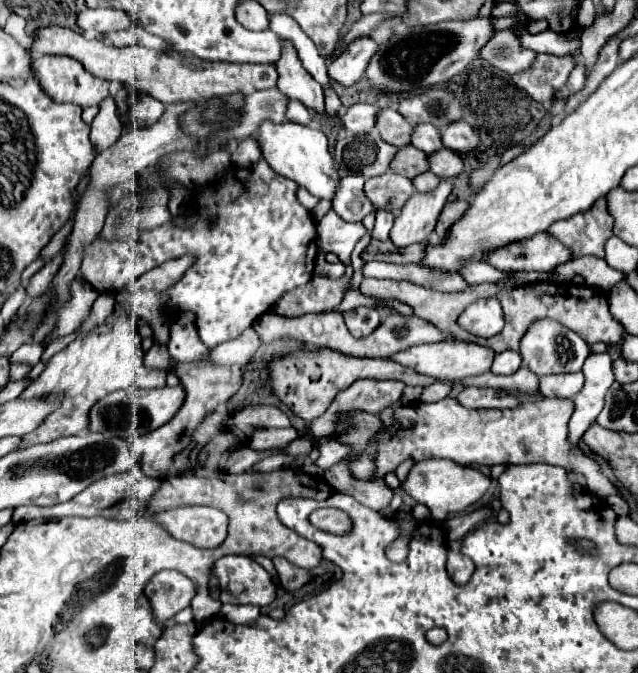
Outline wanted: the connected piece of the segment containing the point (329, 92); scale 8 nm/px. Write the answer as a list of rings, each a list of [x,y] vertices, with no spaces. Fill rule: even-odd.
[[[325,88],[325,110],[331,114],[331,116],[335,116],[335,114],[339,114],[343,108],[341,108],[341,100],[339,100],[339,96],[333,92],[333,88]]]

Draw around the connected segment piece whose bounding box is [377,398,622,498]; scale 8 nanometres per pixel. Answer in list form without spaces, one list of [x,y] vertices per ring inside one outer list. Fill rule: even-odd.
[[[443,398],[435,404],[419,402],[413,404],[413,408],[399,406],[395,414],[397,414],[397,422],[401,424],[411,422],[411,424],[407,428],[401,428],[401,432],[397,432],[395,436],[391,436],[391,432],[385,432],[385,436],[379,440],[377,470],[381,470],[381,480],[387,472],[393,472],[407,458],[413,460],[447,458],[461,466],[541,462],[541,464],[555,464],[565,470],[575,470],[585,474],[593,494],[601,494],[601,498],[622,496],[619,488],[599,472],[599,466],[589,456],[585,456],[577,446],[569,446],[567,422],[573,414],[571,400],[543,398],[537,402],[519,404],[513,410],[481,412],[481,410],[465,410],[457,406],[455,398]]]

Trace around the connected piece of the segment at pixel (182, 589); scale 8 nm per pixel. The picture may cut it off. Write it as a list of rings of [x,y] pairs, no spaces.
[[[163,570],[155,574],[145,586],[145,596],[151,602],[153,618],[163,630],[173,624],[173,614],[189,606],[193,594],[195,586],[189,582],[189,578],[175,570]]]

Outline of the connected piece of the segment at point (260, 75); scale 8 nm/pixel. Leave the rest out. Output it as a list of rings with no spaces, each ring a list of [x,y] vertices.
[[[47,26],[35,32],[31,44],[33,54],[63,54],[79,60],[97,78],[109,82],[125,82],[133,90],[145,92],[163,104],[177,102],[203,102],[213,96],[227,94],[253,94],[257,90],[275,88],[277,70],[273,64],[231,64],[231,62],[201,62],[199,58],[185,58],[183,54],[169,54],[169,50],[149,50],[143,46],[117,48],[101,40],[87,40],[83,34],[61,26]]]

